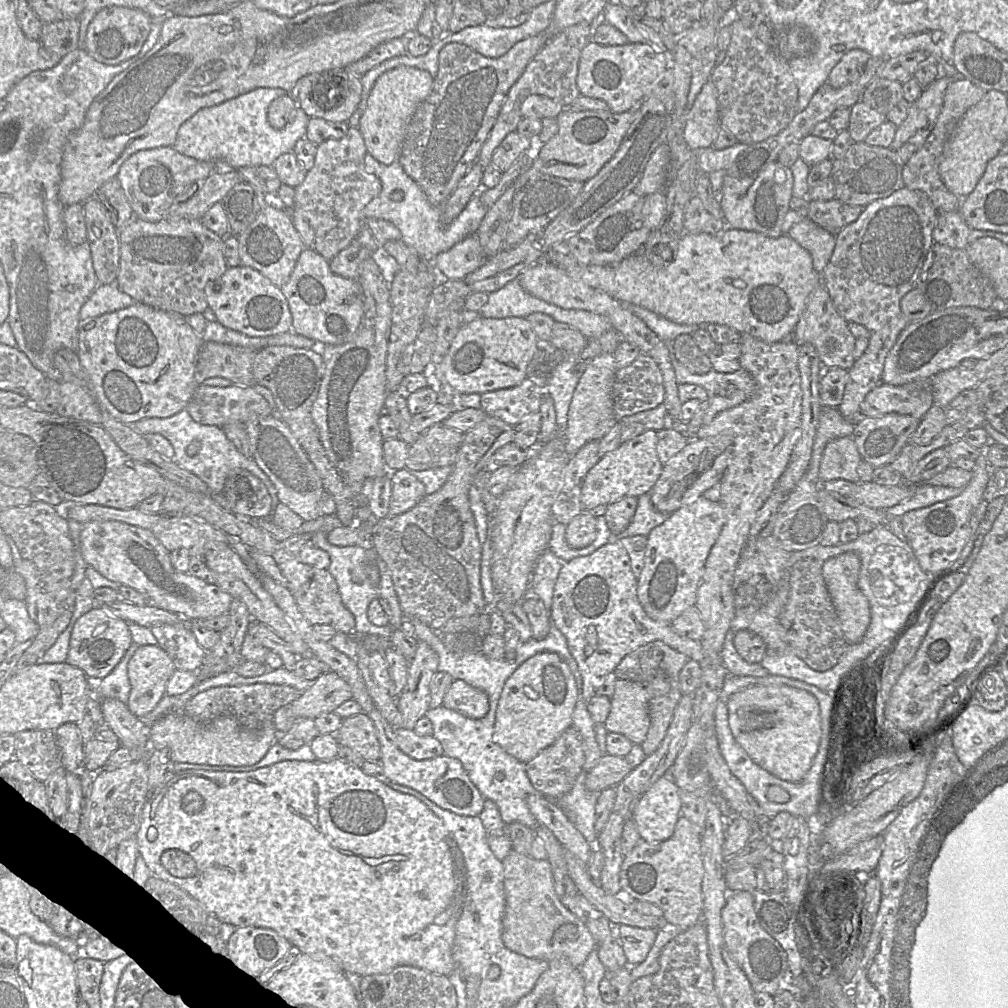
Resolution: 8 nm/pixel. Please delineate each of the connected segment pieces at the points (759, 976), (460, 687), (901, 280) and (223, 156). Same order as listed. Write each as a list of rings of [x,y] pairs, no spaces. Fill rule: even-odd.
[[[734,891],[722,910],[722,922],[726,948],[747,976],[754,992],[766,992],[774,996],[781,990],[791,989],[787,955],[779,942],[762,928],[751,893]]]
[[[460,679],[452,682],[443,698],[442,705],[472,719],[483,718],[489,711],[487,694]]]
[[[904,186],[886,198],[869,203],[856,221],[836,235],[834,251],[822,272],[823,284],[840,315],[848,322],[865,326],[871,334],[866,351],[848,370],[849,378],[843,399],[837,408],[849,421],[855,422],[861,417],[861,405],[865,397],[882,382],[885,359],[902,330],[909,324],[902,314],[901,300],[918,285],[926,256],[934,243],[932,233],[938,217],[938,212],[924,192]]]
[[[262,87],[262,88],[257,88],[255,90],[252,90],[250,92],[247,92],[245,94],[242,94],[240,96],[237,96],[235,98],[229,99],[227,101],[224,101],[220,104],[214,105],[214,106],[210,106],[210,107],[206,107],[206,108],[202,108],[200,110],[198,110],[193,116],[191,116],[189,119],[187,119],[179,128],[178,133],[177,133],[177,137],[176,137],[176,141],[173,144],[173,148],[174,150],[178,151],[179,153],[194,158],[196,160],[200,160],[200,161],[207,161],[207,162],[215,162],[219,165],[221,165],[222,167],[220,169],[240,169],[243,167],[247,167],[247,166],[259,166],[259,165],[264,165],[264,166],[272,166],[274,161],[282,154],[284,153],[289,153],[289,152],[293,152],[293,149],[295,147],[296,142],[305,137],[306,136],[306,129],[307,129],[307,123],[309,120],[309,116],[298,106],[293,119],[282,129],[275,129],[273,128],[269,121],[268,121],[268,108],[270,103],[277,97],[283,96],[289,94],[287,93],[284,89],[281,88],[266,88],[266,87]]]

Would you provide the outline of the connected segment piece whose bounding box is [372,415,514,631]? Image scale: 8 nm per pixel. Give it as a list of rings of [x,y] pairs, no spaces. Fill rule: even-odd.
[[[487,415],[475,427],[464,433],[457,459],[453,464],[453,471],[438,491],[424,496],[405,513],[375,519],[372,526],[372,543],[391,575],[405,620],[418,620],[429,628],[440,631],[451,618],[472,616],[486,611],[480,583],[483,544],[477,536],[474,516],[470,509],[469,490],[474,485],[476,474],[484,469],[490,456],[498,448],[512,442],[513,437],[514,426]]]

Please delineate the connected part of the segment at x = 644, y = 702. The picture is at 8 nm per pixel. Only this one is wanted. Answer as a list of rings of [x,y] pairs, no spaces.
[[[617,679],[609,715],[604,723],[608,732],[627,737],[633,744],[642,744],[650,727],[648,694],[638,682]]]

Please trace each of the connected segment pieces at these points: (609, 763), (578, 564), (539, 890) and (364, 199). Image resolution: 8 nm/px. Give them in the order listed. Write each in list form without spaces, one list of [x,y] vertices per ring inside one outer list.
[[[603,754],[597,764],[587,773],[585,785],[588,790],[601,792],[616,786],[631,771],[625,757]]]
[[[612,539],[590,555],[576,557],[564,562],[553,593],[550,619],[567,641],[568,649],[575,659],[582,677],[582,696],[587,702],[596,694],[605,675],[614,672],[621,660],[635,649],[659,640],[685,654],[689,659],[701,662],[703,650],[700,640],[678,634],[671,623],[650,618],[641,606],[638,595],[638,578],[634,575],[630,558],[618,539]]]
[[[512,849],[503,859],[505,912],[503,917],[502,940],[505,946],[529,958],[551,961],[566,958],[580,969],[589,954],[596,949],[595,940],[585,924],[559,899],[554,889],[551,865],[548,860],[538,860]]]
[[[350,126],[341,139],[323,141],[318,146],[313,168],[306,172],[302,184],[295,188],[293,207],[287,209],[305,246],[328,261],[355,241],[365,226],[365,206],[381,193],[381,181],[365,169],[367,153],[358,127]]]

